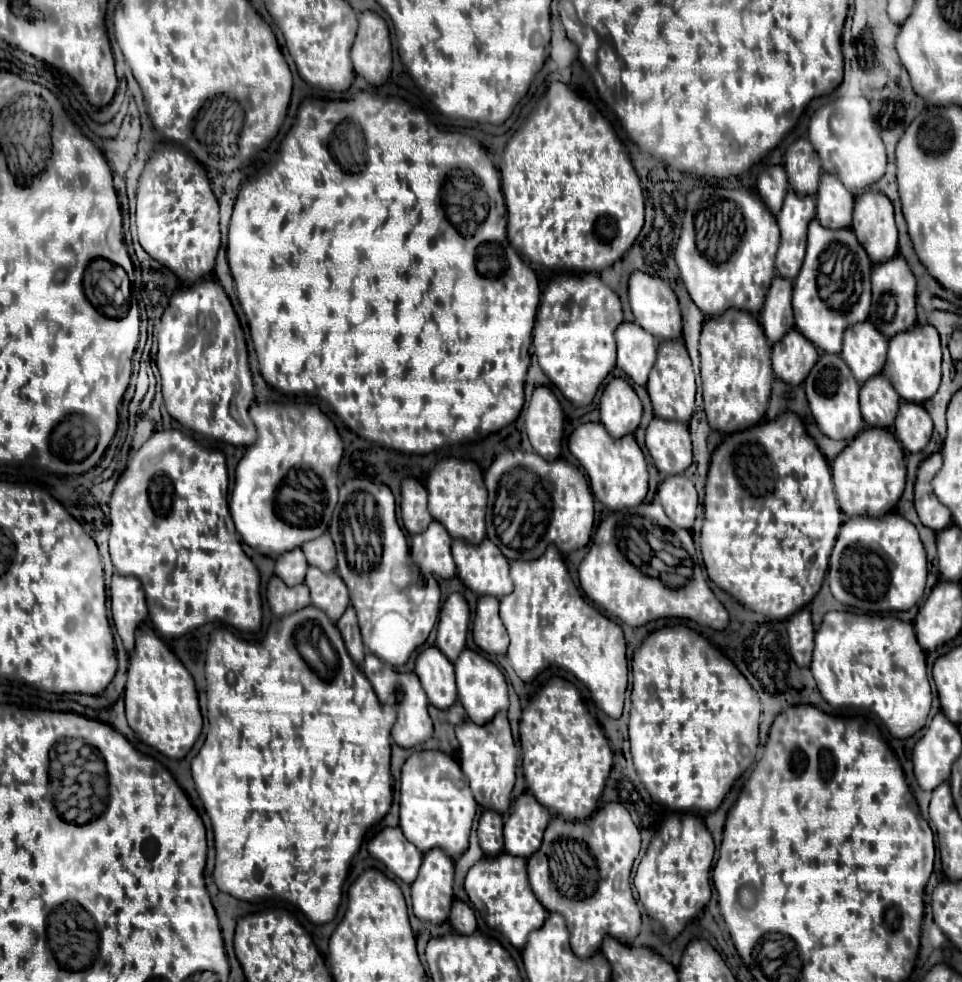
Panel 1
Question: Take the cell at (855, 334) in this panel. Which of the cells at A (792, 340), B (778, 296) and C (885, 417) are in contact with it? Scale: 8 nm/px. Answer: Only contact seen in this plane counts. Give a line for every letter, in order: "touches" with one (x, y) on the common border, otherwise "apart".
A: apart
B: apart
C: touches (870, 377)

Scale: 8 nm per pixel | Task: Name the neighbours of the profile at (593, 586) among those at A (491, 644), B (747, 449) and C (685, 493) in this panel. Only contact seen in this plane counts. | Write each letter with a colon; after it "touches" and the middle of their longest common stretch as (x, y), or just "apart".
A: apart
B: touches (705, 572)
C: touches (678, 525)

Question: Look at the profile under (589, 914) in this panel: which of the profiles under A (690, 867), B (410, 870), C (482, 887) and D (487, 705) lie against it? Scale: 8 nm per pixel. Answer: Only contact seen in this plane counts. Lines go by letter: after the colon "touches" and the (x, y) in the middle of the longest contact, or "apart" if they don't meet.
A: touches (633, 887)
B: apart
C: touches (533, 890)
D: apart

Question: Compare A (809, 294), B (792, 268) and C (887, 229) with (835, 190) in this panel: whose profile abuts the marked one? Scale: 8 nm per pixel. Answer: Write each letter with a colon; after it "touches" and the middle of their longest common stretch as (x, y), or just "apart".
A: touches (830, 227)
B: touches (816, 208)
C: touches (852, 212)

